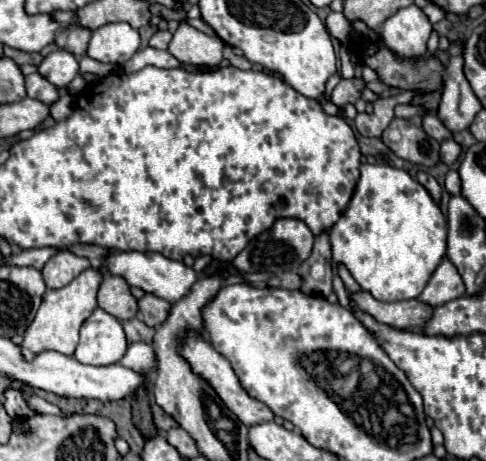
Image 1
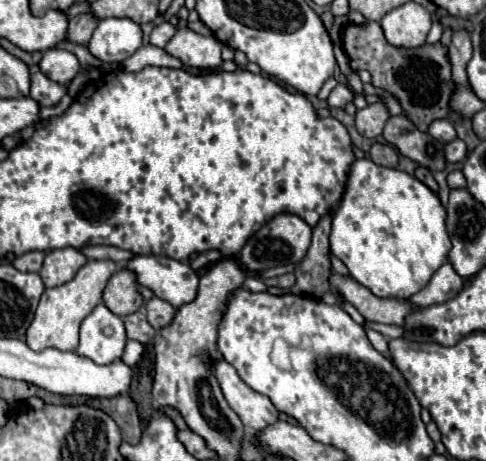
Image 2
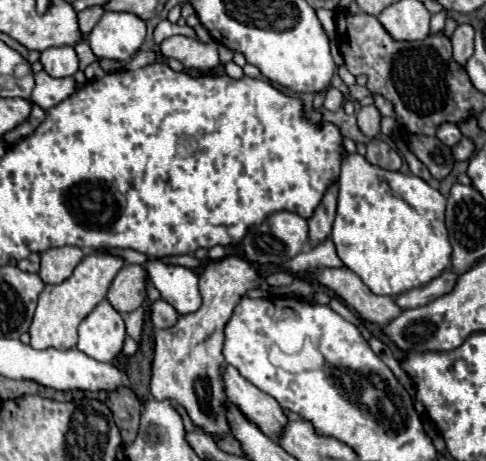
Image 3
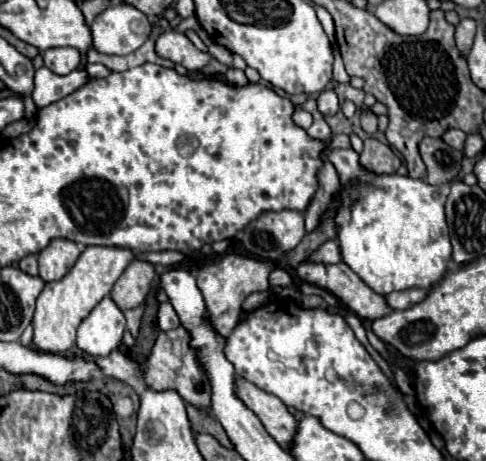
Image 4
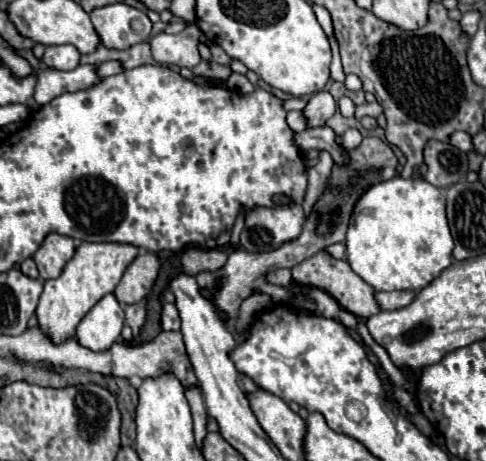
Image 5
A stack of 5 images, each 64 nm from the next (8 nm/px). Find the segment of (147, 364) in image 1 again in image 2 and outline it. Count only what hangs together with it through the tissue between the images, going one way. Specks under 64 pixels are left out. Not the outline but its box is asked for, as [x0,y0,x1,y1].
[122,340,144,368]

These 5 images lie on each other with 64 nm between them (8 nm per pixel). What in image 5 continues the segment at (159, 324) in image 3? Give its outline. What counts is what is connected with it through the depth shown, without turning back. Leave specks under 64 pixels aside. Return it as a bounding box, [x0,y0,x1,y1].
[160,304,180,330]

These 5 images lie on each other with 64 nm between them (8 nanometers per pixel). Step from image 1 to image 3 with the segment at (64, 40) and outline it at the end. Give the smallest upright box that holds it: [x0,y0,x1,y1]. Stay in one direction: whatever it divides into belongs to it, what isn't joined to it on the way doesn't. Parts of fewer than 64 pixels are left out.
[78,6,104,38]

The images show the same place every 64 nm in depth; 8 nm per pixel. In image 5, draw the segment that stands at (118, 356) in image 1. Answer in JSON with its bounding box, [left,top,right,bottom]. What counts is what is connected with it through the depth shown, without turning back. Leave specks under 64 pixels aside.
[76,294,124,352]

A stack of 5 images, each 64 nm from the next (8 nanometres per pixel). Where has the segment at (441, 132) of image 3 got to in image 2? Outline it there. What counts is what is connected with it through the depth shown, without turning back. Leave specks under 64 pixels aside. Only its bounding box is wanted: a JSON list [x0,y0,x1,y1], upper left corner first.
[428,120,456,142]

